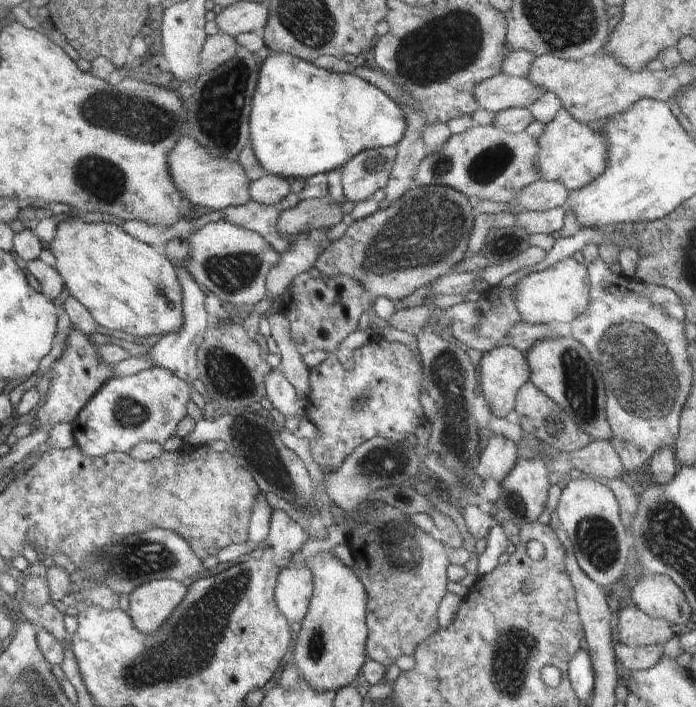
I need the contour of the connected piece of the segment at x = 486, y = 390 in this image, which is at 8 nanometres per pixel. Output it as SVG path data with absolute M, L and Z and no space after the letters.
M500 343L500 346L494 347L483 354L479 361L478 372L480 374L479 386L488 401L490 412L498 418L505 418L515 408L518 389L529 378L529 366L525 361L525 354L508 344Z

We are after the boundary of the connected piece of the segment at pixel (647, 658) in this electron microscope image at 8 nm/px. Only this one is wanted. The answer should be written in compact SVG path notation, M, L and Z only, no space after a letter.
M618 641L613 646L617 660L624 664L624 668L631 671L648 670L654 666L664 654L664 645L648 645L645 647L631 647Z

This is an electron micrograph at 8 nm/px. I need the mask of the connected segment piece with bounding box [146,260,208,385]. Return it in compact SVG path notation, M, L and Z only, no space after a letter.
M178 260L176 266L177 279L181 282L184 301L185 323L177 333L162 335L162 338L151 348L146 358L151 358L154 366L171 370L178 378L192 385L191 381L197 378L197 350L205 338L205 330L208 328L208 314L204 309L206 292L202 290L196 279L193 279L184 261Z

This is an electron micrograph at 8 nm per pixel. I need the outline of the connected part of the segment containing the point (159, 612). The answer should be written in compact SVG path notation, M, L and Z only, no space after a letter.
M174 579L143 582L130 593L127 614L141 633L154 634L168 620L186 593L184 584Z

